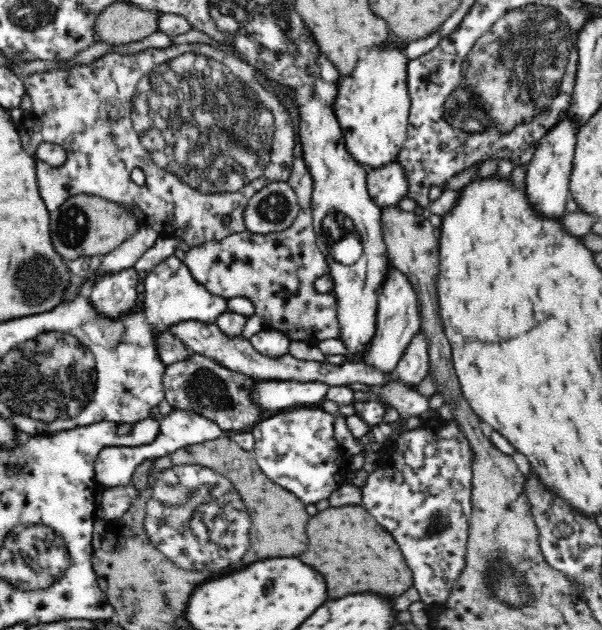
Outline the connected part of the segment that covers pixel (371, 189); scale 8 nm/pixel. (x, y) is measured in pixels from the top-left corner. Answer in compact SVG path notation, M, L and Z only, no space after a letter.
M392 161L384 167L368 169L367 190L372 201L382 207L392 207L405 198L409 185L404 168Z

